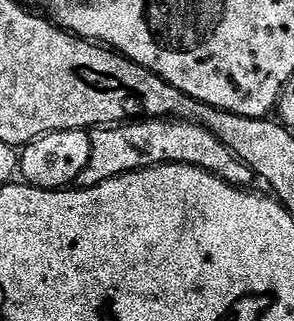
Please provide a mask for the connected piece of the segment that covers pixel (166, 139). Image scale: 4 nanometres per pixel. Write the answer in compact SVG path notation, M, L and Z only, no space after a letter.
M150 118L147 120L132 120L127 124L113 124L107 128L96 128L91 131L90 140L90 164L77 176L75 185L80 188L94 188L106 180L114 180L123 174L129 174L135 170L145 170L151 166L201 166L206 172L218 176L223 182L241 188L251 187L254 182L252 170L218 136L214 136L205 126L199 126L193 122L179 120L165 120L162 118Z

